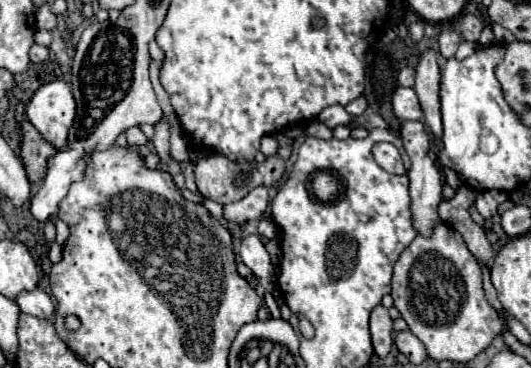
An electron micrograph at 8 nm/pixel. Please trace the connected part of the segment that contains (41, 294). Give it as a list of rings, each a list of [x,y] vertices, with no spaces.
[[[42,289],[24,291],[22,295],[16,297],[16,303],[22,313],[38,317],[38,319],[52,319],[52,315],[54,315],[54,303],[52,303],[50,295]]]

